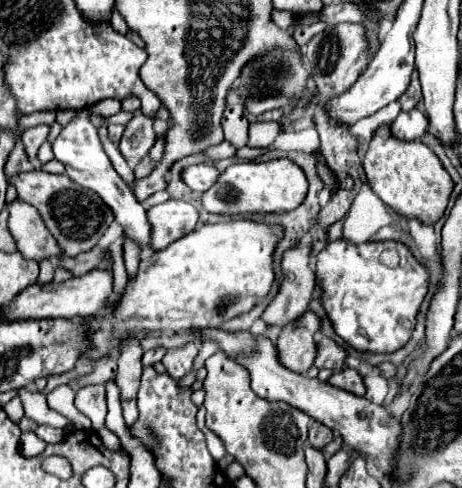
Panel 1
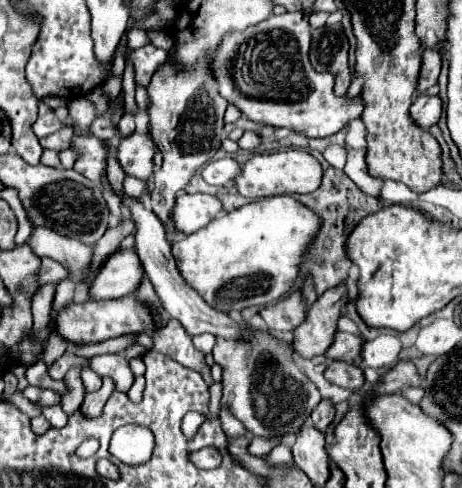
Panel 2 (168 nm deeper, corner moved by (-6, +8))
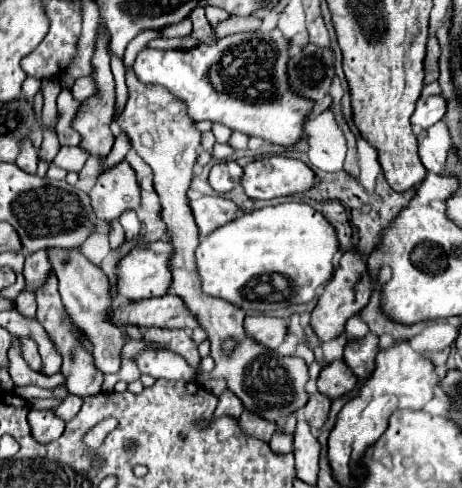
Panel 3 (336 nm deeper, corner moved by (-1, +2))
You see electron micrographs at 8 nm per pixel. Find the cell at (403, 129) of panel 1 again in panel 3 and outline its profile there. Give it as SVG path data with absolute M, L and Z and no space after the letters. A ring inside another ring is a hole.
M442 96L420 98L416 104L416 112L412 114L412 126L416 130L428 130L436 122L440 122L446 114L446 100Z

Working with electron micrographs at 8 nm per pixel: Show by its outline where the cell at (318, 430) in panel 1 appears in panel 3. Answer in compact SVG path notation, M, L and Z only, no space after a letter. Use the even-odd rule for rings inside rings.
M314 392L314 394L310 394L302 412L306 416L306 422L312 428L322 428L326 418L328 418L328 412L330 412L330 398L320 394L320 392Z

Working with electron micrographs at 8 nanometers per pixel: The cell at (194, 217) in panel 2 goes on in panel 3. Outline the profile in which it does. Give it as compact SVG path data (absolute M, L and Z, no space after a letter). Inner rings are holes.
M202 196L198 200L192 200L190 206L194 210L194 218L202 238L206 238L216 228L228 224L240 214L240 208L224 196Z

